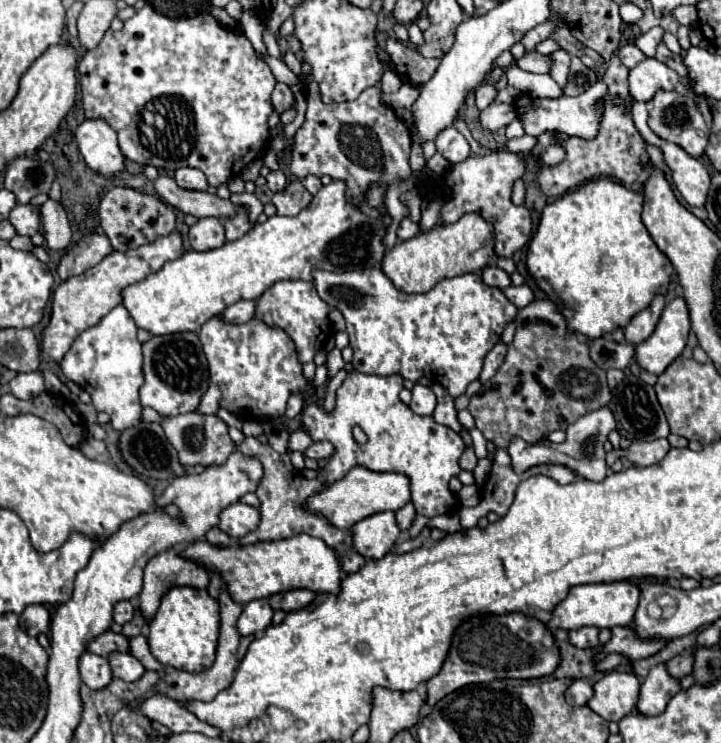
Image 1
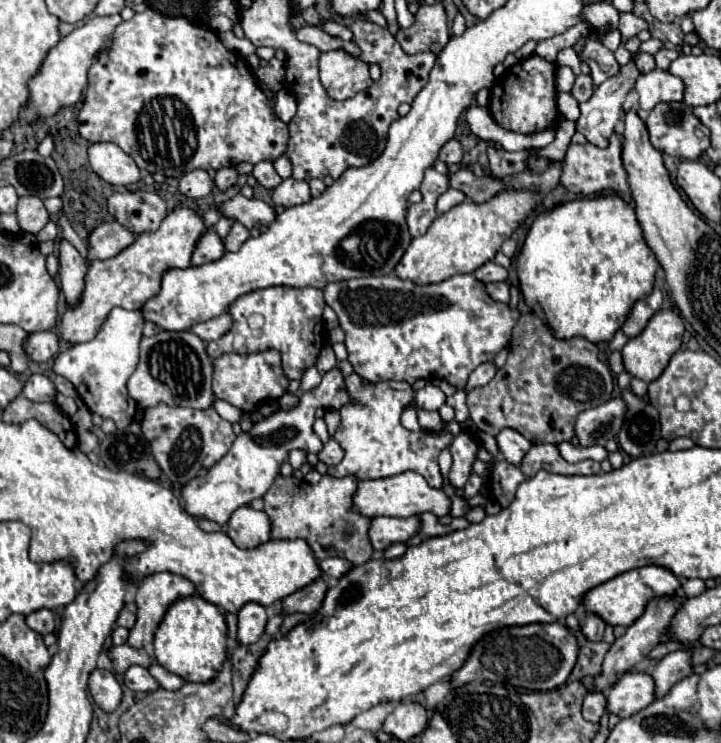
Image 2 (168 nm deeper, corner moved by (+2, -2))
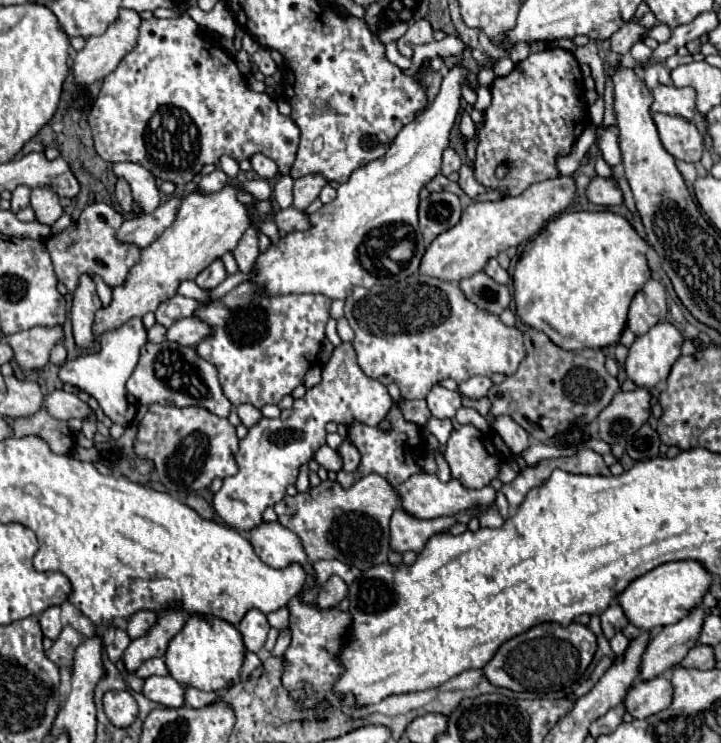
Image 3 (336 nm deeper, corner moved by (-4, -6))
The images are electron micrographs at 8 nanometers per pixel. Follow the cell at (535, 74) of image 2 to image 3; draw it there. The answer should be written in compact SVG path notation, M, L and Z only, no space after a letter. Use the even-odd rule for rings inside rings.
M563 48L531 52L507 76L497 76L491 84L491 104L483 112L483 126L475 132L479 138L473 164L477 182L491 190L503 190L505 196L519 196L535 182L557 178L557 158L567 156L585 130L585 114L589 114L585 108L583 76L573 52ZM499 166L507 168L501 180L495 176Z

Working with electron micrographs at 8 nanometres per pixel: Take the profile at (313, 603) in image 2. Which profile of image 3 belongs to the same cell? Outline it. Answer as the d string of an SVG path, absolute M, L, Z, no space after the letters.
M331 576L319 590L315 604L319 608L333 608L347 596L347 584L339 576Z

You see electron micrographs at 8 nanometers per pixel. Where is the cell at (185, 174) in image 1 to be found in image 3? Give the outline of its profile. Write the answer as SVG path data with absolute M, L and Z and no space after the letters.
M215 168L211 174L207 174L207 176L203 176L199 180L199 190L203 190L203 192L217 192L217 190L225 188L227 182L229 182L227 174L221 168Z

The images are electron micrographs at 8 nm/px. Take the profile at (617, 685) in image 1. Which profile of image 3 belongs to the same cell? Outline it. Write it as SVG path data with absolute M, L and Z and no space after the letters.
M665 676L647 682L635 682L627 692L625 706L633 718L647 718L669 708L673 702L673 686Z

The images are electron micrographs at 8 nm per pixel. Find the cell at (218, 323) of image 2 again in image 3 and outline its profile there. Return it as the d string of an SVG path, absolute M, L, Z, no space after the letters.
M183 318L177 320L167 330L167 340L177 342L181 346L197 346L207 334L211 334L211 328L205 322L199 322L197 318Z

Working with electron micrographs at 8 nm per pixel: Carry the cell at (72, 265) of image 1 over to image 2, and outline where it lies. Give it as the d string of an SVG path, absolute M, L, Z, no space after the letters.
M105 222L99 224L87 240L87 248L89 248L89 262L93 260L107 260L117 256L125 246L129 246L135 240L133 234L129 234L129 230L125 230L121 224L113 222Z

